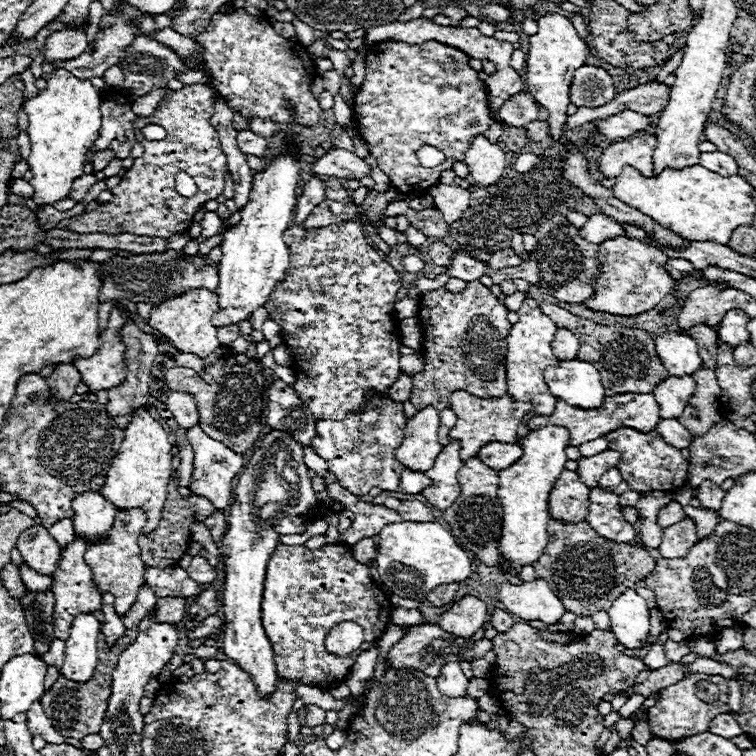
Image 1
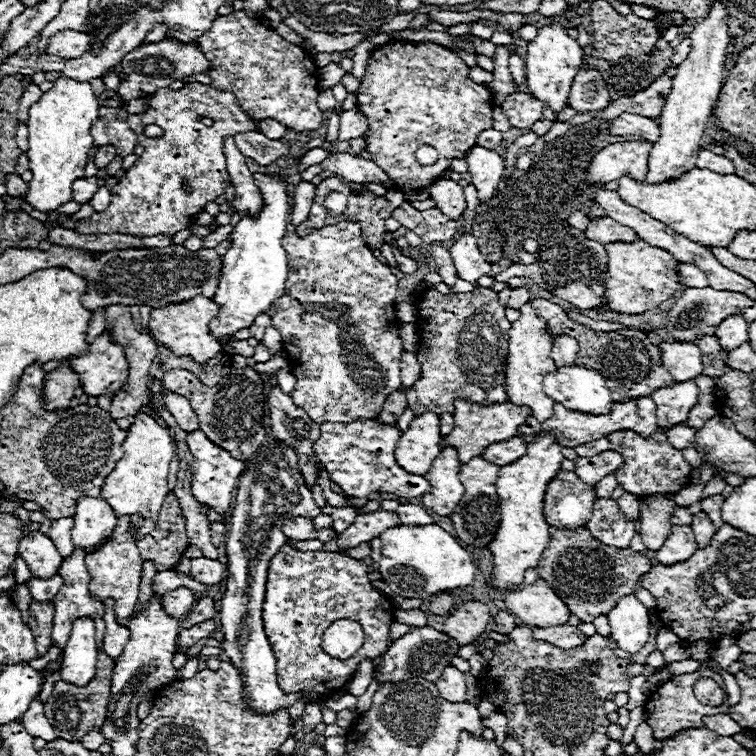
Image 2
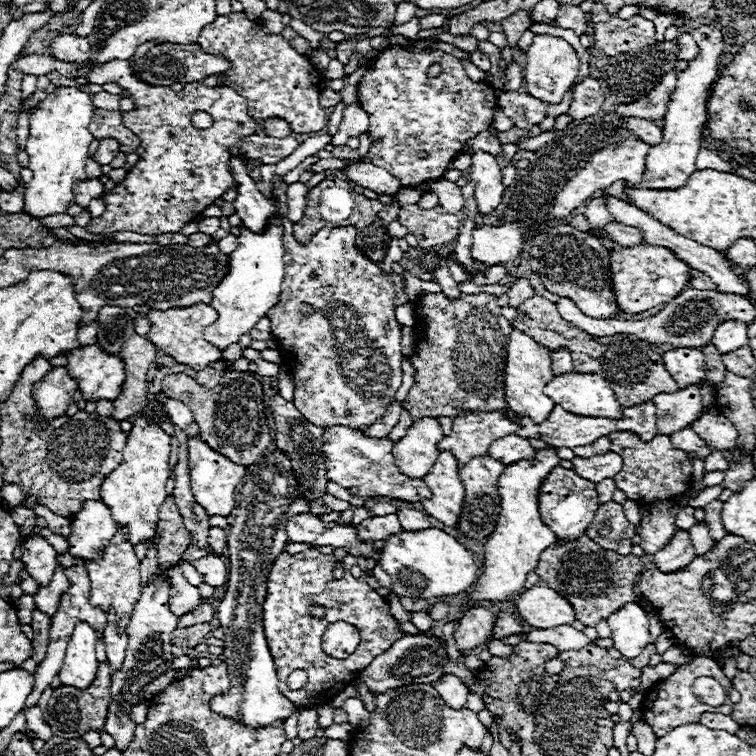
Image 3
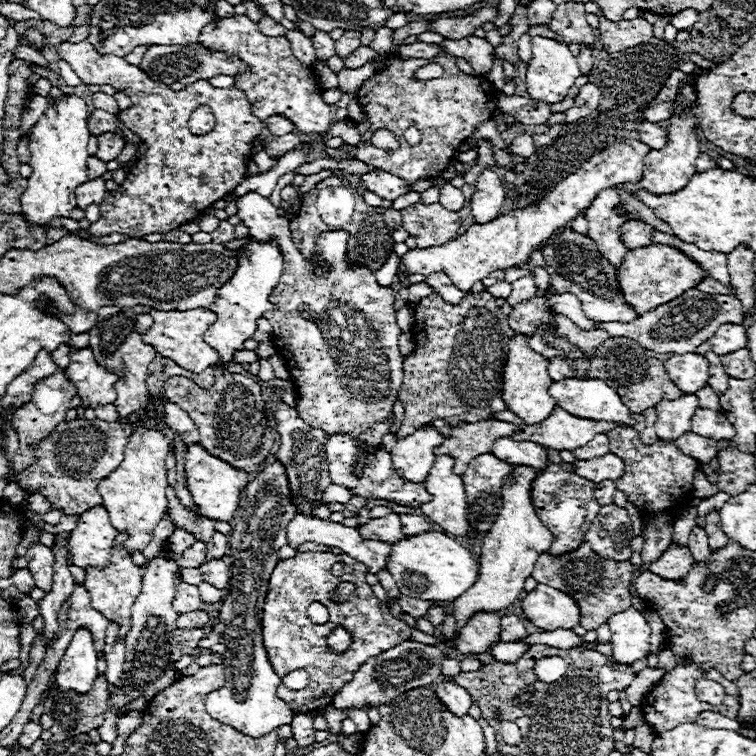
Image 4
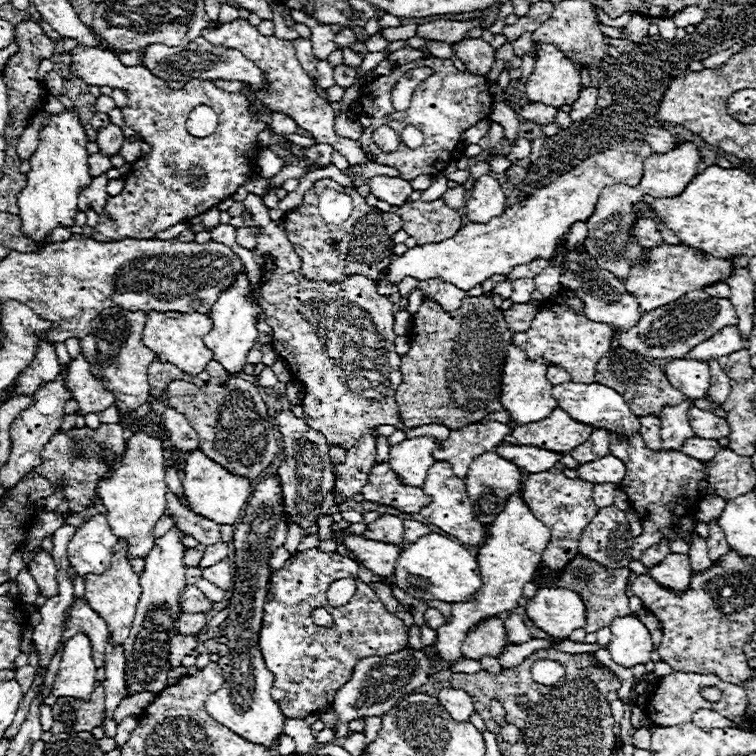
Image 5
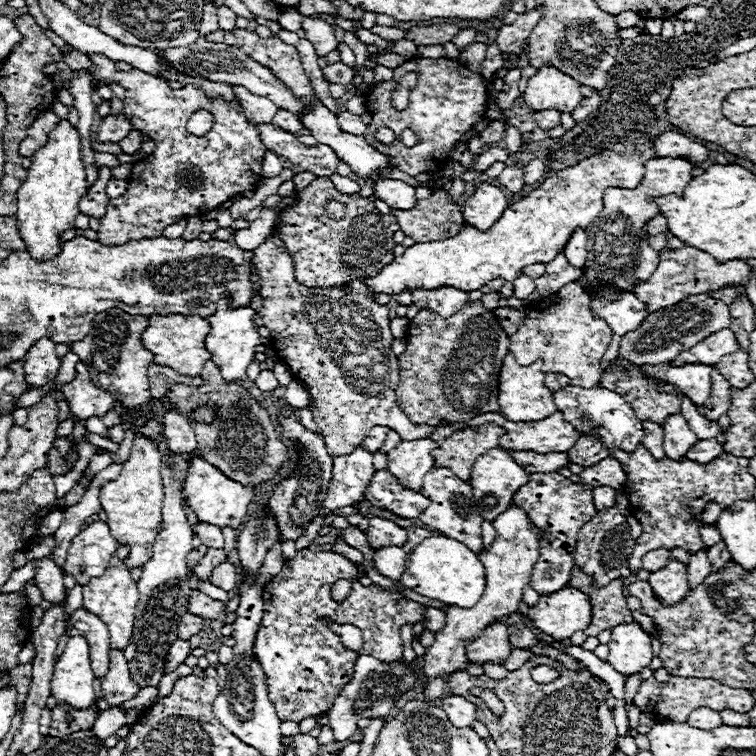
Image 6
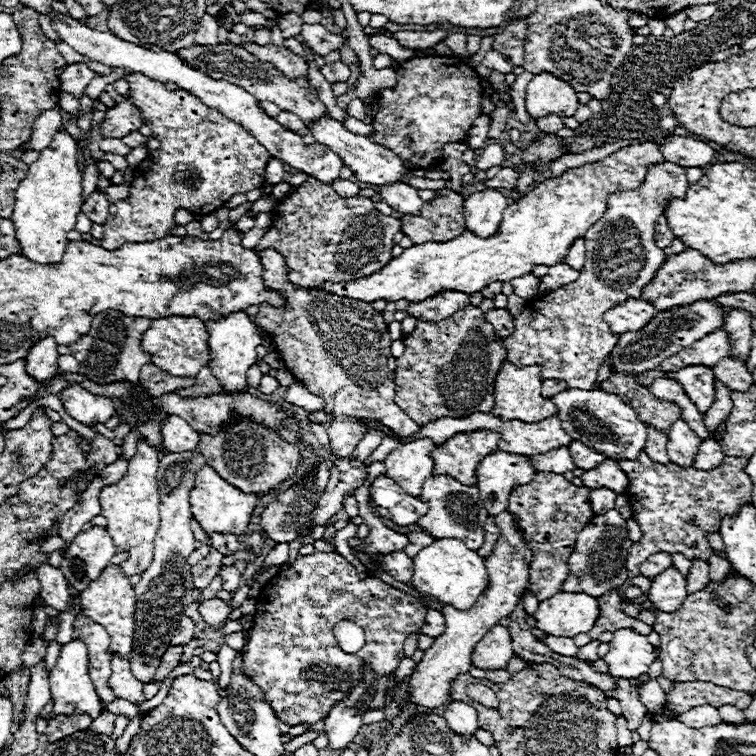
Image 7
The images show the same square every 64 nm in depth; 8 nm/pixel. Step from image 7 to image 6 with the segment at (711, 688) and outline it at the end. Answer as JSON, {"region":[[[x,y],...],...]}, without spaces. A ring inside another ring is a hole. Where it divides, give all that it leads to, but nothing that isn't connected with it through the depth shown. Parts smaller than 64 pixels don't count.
{"region":[[[670,676],[670,680],[666,684],[662,684],[662,694],[660,700],[654,708],[654,716],[658,720],[678,720],[678,722],[686,722],[686,716],[698,708],[698,704],[706,704],[710,708],[718,708],[720,710],[736,710],[736,712],[748,712],[755,704],[755,700],[748,690],[740,688],[730,688],[724,684],[718,684],[716,680],[710,678],[674,678]]]}

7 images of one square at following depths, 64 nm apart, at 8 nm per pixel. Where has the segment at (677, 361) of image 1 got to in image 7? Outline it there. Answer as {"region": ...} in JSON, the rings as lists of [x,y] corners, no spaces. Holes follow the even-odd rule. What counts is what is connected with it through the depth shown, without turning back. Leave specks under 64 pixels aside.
{"region":[[[686,366],[678,372],[668,372],[666,376],[674,376],[680,380],[682,388],[694,400],[696,408],[706,414],[714,402],[714,374],[712,368],[706,366]]]}

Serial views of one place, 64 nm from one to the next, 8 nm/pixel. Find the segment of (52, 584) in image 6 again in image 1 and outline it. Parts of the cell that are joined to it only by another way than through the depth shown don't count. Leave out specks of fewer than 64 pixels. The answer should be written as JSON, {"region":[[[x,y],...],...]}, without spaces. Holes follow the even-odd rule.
{"region":[[[32,526],[18,538],[16,546],[24,562],[42,576],[52,576],[60,562],[60,546],[42,526]]]}

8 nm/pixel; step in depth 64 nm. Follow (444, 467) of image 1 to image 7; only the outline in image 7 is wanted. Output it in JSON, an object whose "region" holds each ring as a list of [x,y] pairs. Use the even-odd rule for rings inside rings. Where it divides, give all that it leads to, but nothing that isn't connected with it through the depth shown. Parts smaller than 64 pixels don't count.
{"region":[[[430,476],[422,488],[422,502],[426,502],[430,508],[426,516],[422,516],[416,524],[426,532],[428,536],[442,540],[442,538],[458,538],[468,548],[482,548],[484,544],[484,522],[488,518],[486,508],[480,500],[480,492],[476,486],[464,486],[456,480],[450,480],[450,476]]]}

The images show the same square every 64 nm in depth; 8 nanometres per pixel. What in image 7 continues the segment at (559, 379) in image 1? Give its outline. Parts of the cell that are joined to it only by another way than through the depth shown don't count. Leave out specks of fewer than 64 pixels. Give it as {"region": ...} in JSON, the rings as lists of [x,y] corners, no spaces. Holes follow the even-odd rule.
{"region":[[[564,390],[552,396],[558,408],[558,418],[562,428],[572,436],[572,440],[586,444],[588,448],[604,454],[610,460],[636,460],[646,446],[648,428],[638,420],[636,412],[626,406],[616,394],[604,390]]]}

